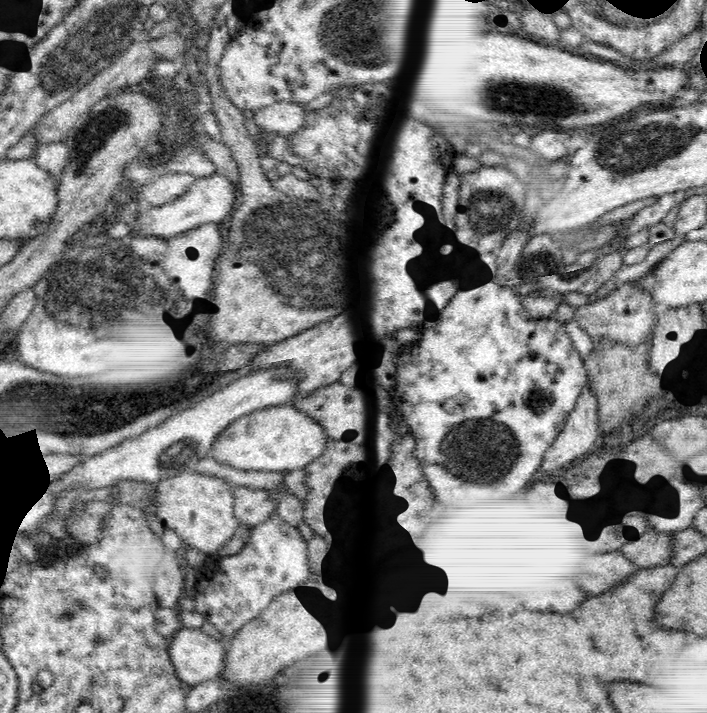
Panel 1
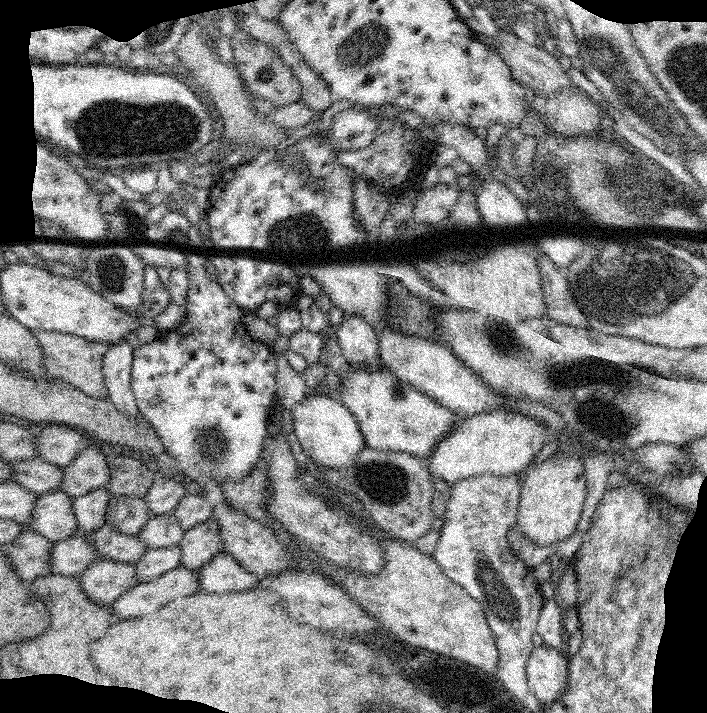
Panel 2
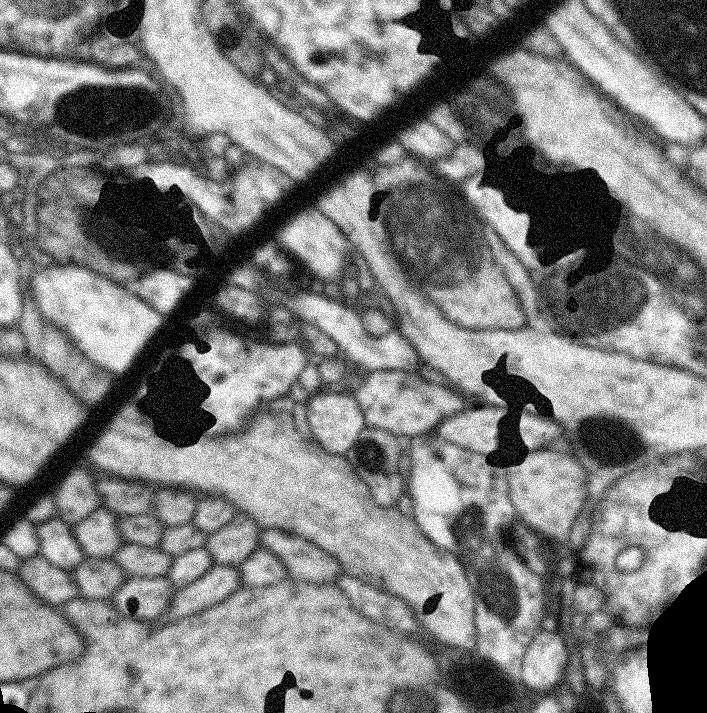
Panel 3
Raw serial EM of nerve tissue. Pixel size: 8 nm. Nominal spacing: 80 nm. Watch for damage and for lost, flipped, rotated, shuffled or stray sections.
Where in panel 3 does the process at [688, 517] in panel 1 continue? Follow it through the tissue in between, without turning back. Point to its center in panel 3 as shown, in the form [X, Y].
[58, 547]

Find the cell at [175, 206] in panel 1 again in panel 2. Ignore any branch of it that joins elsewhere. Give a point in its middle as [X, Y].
[503, 215]

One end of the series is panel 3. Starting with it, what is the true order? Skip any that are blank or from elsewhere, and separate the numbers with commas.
3, 2, 1

